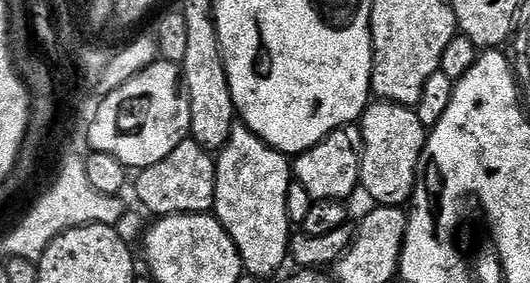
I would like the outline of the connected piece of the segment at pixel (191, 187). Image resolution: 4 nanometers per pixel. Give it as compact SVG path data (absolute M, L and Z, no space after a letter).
M187 139L180 143L180 147L176 147L176 151L171 151L169 155L167 155L164 159L160 159L160 163L152 163L152 167L144 167L143 169L137 170L135 179L132 181L132 189L134 185L134 193L138 196L138 201L143 205L141 208L145 210L147 214L154 213L153 216L155 218L159 217L174 217L178 213L210 213L214 208L214 196L216 195L216 157L211 150L205 149L204 147L200 147L200 143L196 143L192 139Z

